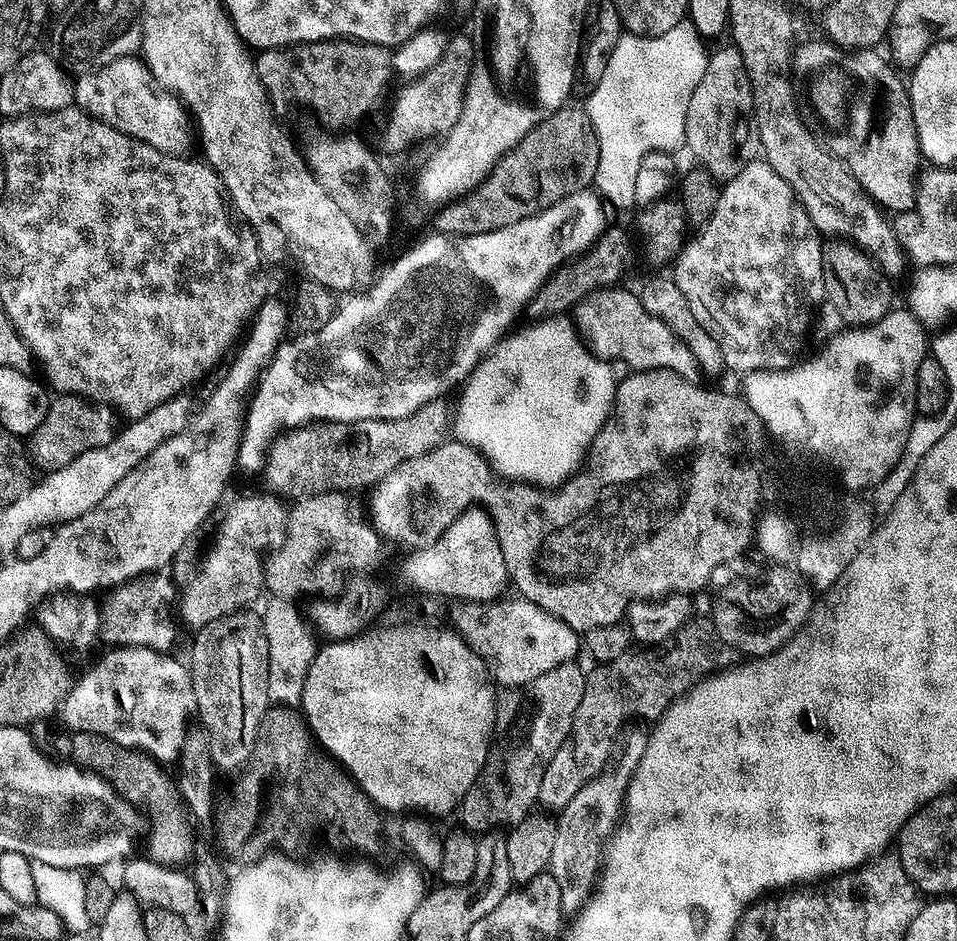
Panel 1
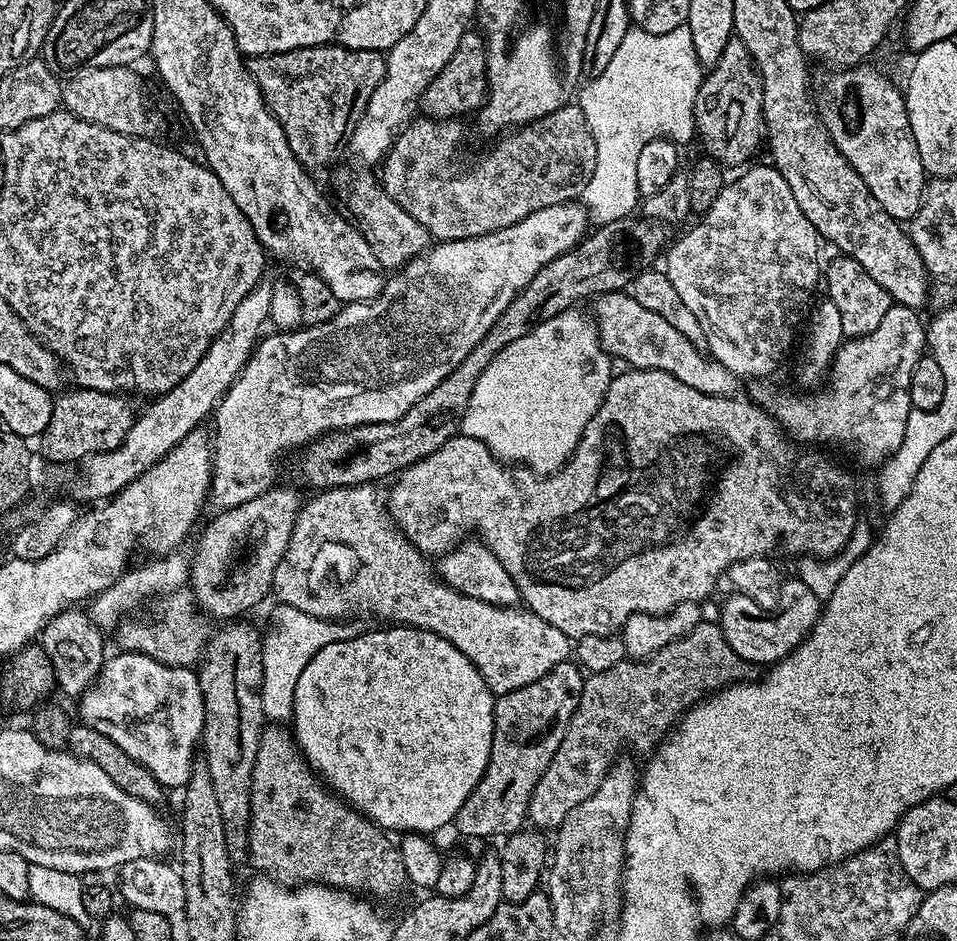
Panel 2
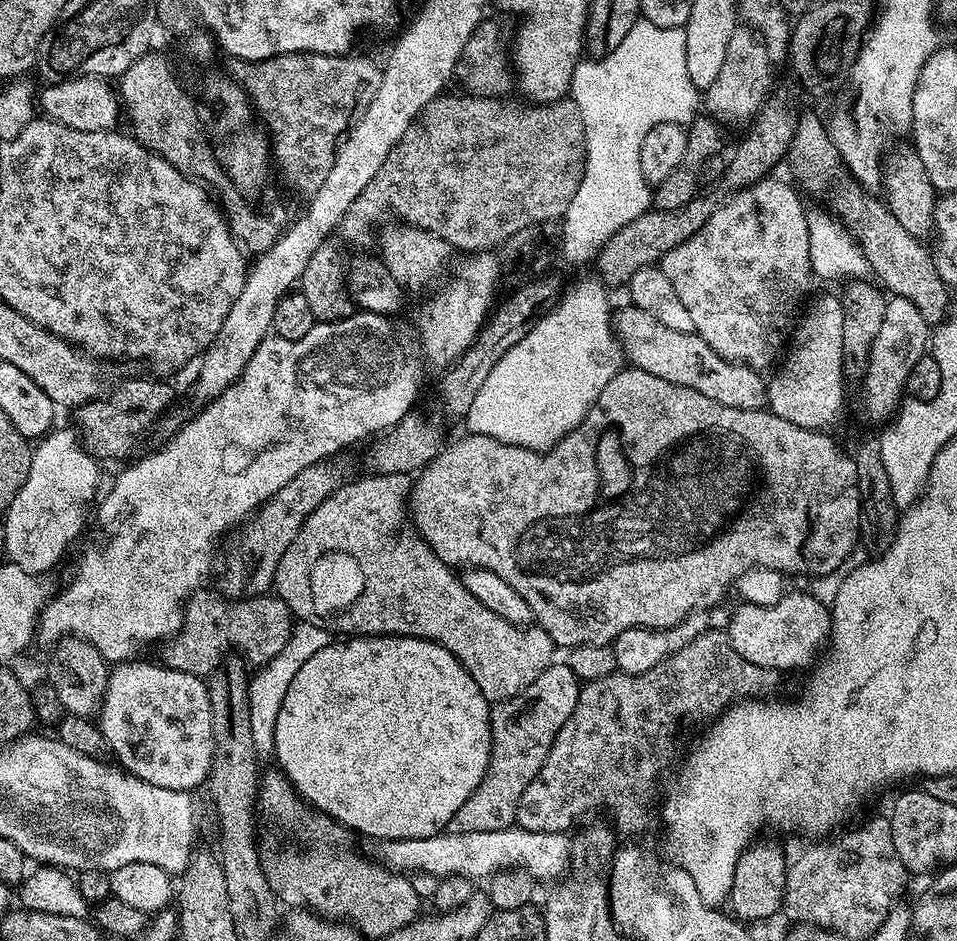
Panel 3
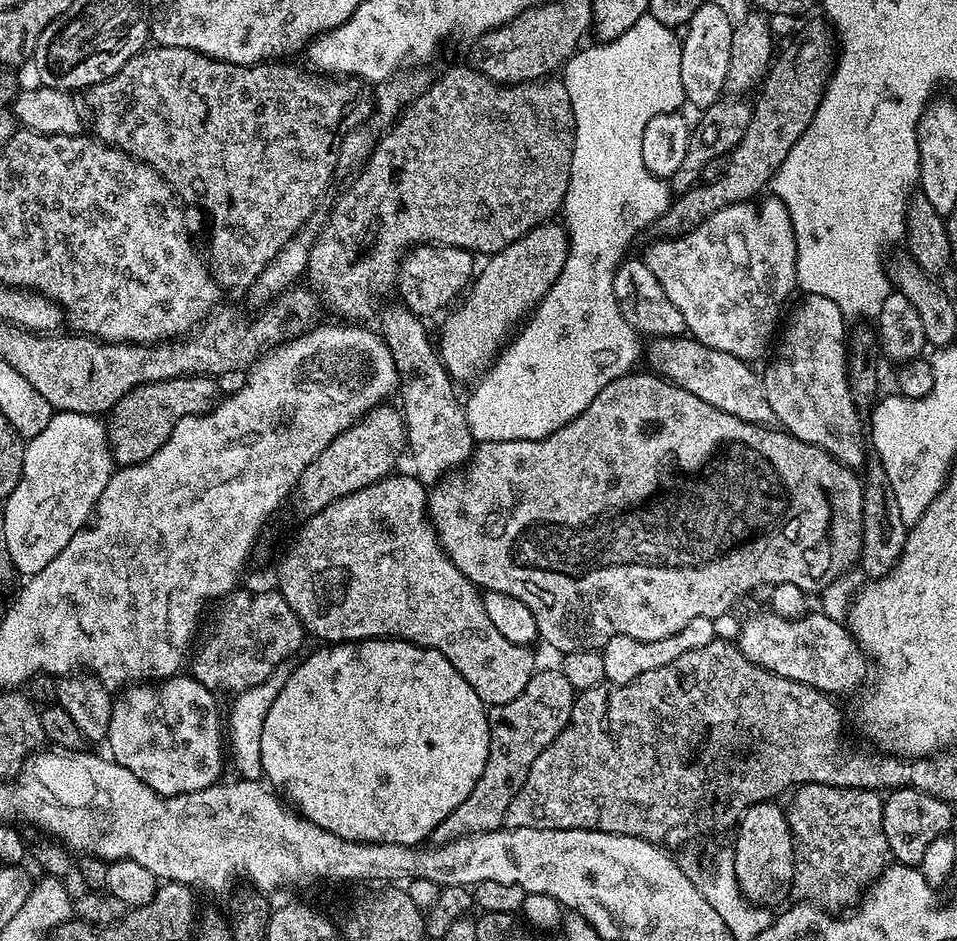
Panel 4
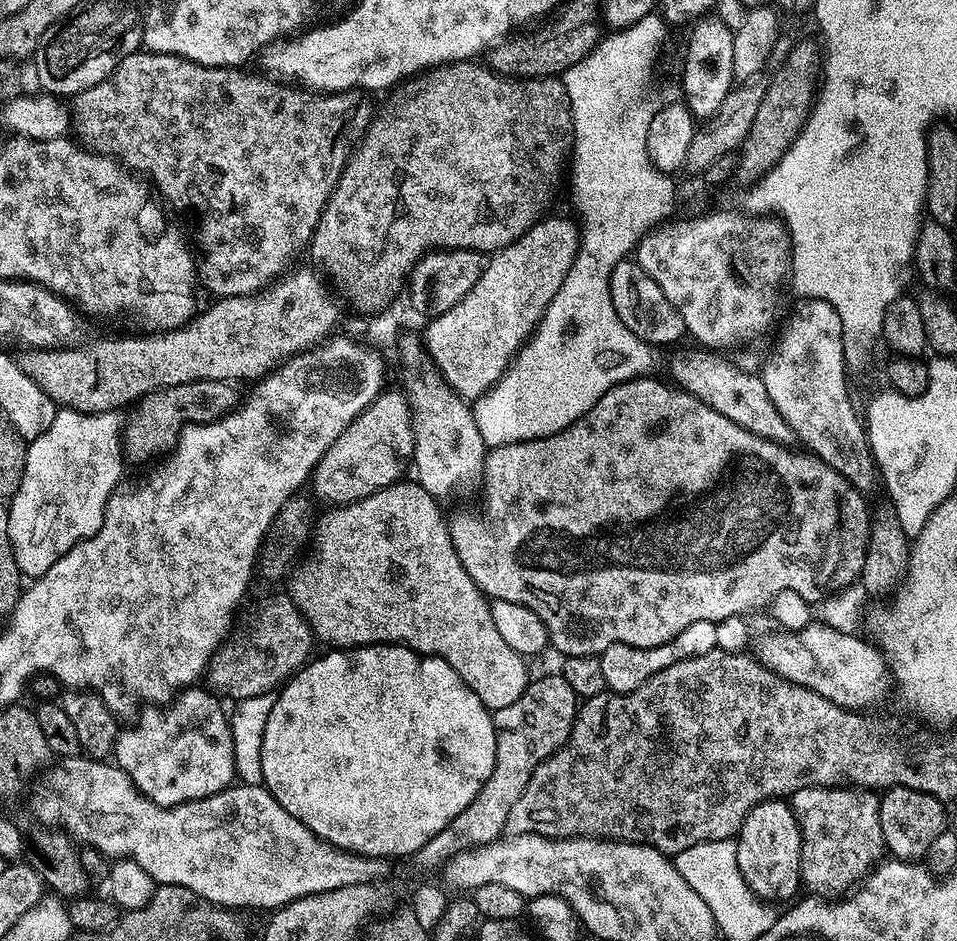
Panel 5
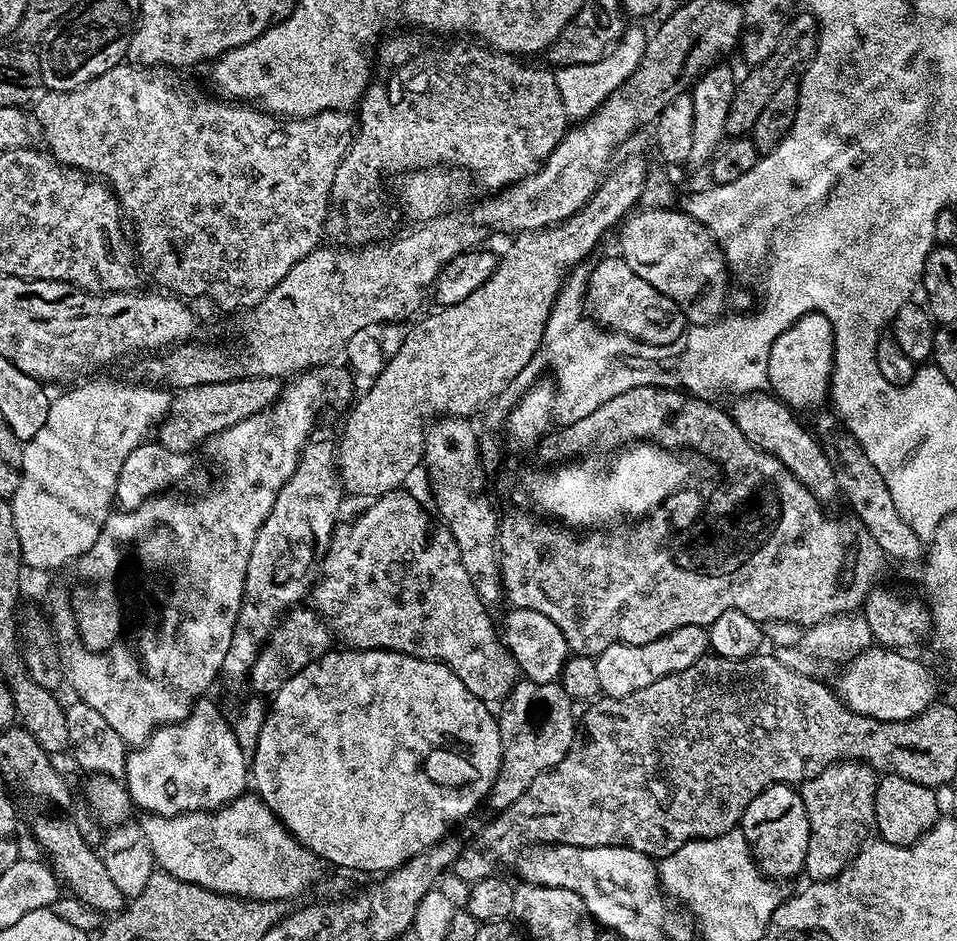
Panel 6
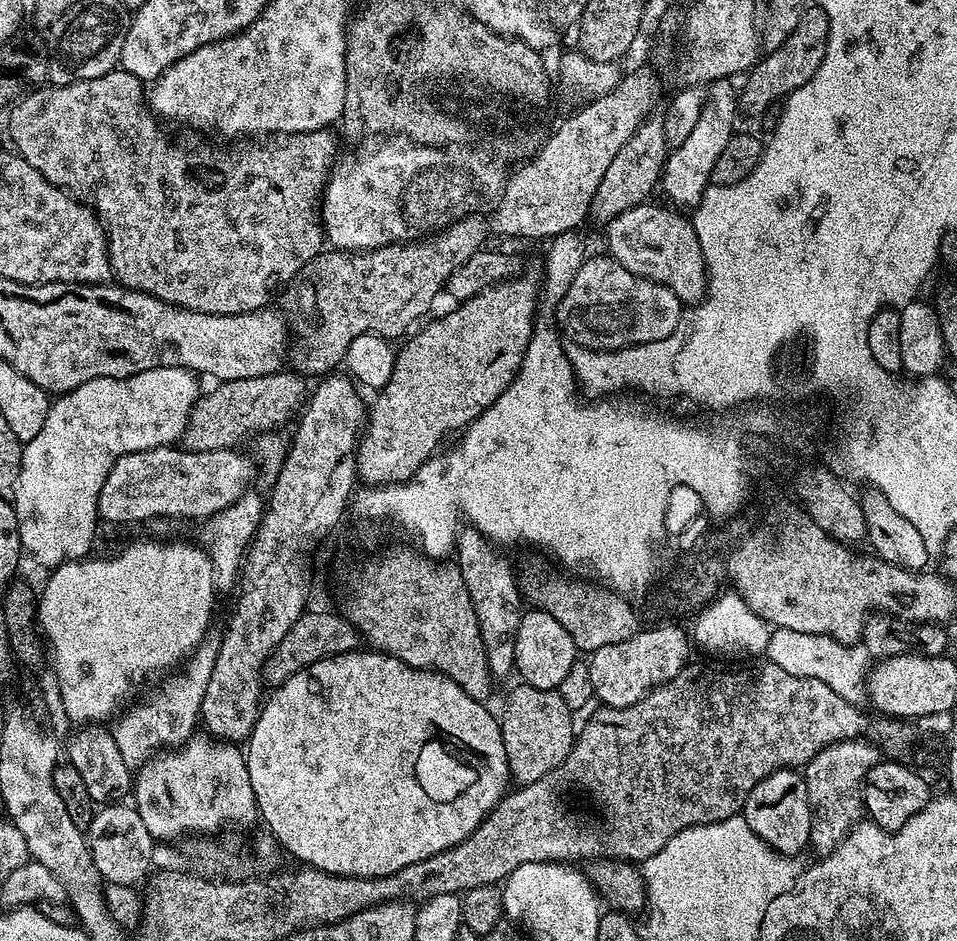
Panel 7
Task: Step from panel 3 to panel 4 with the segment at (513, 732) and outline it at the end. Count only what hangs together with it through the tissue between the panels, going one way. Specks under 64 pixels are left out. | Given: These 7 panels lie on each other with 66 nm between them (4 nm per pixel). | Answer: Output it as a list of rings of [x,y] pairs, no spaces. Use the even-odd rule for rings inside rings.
[[[552,666],[543,672],[533,672],[530,682],[526,682],[526,690],[505,704],[497,704],[487,709],[488,733],[490,734],[490,750],[486,758],[486,766],[482,770],[482,778],[466,794],[466,802],[458,806],[433,830],[430,837],[433,845],[449,844],[463,836],[476,836],[479,832],[498,832],[505,827],[512,811],[514,794],[522,790],[522,782],[530,774],[530,766],[534,766],[534,758],[558,738],[558,734],[568,725],[572,713],[572,703],[577,693],[566,682],[559,667]]]

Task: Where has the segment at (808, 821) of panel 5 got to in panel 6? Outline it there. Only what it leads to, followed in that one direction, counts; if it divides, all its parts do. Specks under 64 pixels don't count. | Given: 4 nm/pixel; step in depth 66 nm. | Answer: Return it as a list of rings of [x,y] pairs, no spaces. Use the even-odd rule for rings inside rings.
[[[837,760],[835,764],[826,766],[814,778],[803,781],[799,789],[800,797],[804,800],[806,814],[810,822],[810,846],[806,850],[806,862],[804,872],[813,881],[830,880],[839,876],[840,871],[846,868],[858,849],[865,843],[868,828],[874,824],[874,798],[876,792],[877,773],[869,764],[859,760]]]

